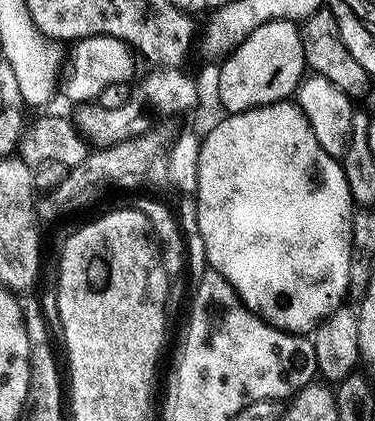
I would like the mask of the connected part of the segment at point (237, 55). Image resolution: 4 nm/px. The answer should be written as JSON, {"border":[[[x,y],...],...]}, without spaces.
{"border":[[[270,20],[245,42],[241,42],[222,61],[223,69],[219,72],[219,100],[223,103],[223,112],[238,114],[249,110],[247,104],[254,108],[265,108],[296,95],[296,91],[305,79],[305,50],[300,36],[300,25],[294,20]]]}

